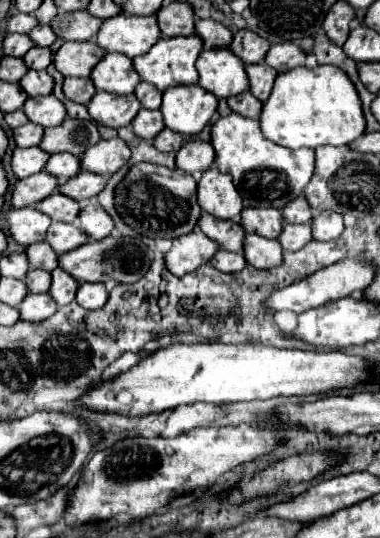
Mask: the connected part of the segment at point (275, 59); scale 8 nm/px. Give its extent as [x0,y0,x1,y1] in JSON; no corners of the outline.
[264,42,306,72]

